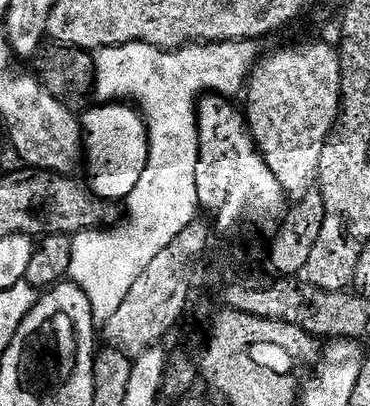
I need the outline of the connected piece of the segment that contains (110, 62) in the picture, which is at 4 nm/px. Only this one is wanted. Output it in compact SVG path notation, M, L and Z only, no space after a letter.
M134 42L102 48L92 55L96 70L95 98L104 105L135 105L148 124L146 169L134 193L127 197L126 218L114 227L84 231L72 239L72 246L76 249L76 267L70 267L68 274L71 282L88 294L97 320L107 321L114 317L134 285L132 279L138 280L162 249L170 246L187 226L197 222L196 210L200 211L202 207L198 193L199 133L198 129L192 131L193 111L188 111L188 91L196 92L200 83L212 83L216 55L220 55L220 51L200 51L200 59L196 59L196 51L192 51L192 75L188 75L188 87L172 87L172 83L180 83L180 55L175 50L160 50L150 44Z

